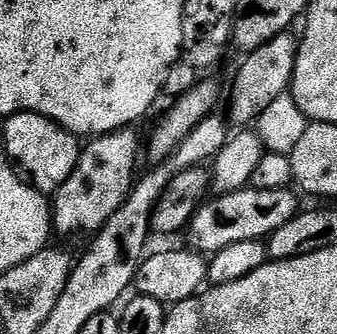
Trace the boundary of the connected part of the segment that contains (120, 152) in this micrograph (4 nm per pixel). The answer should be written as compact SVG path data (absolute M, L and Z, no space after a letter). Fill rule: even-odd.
M129 126L119 132L109 132L107 136L89 139L83 145L78 166L74 166L74 174L62 182L50 200L52 227L57 237L87 237L99 232L122 206L122 202L126 202L132 192L132 185L138 179L136 167L140 164L140 156L142 160L142 136L136 130Z

